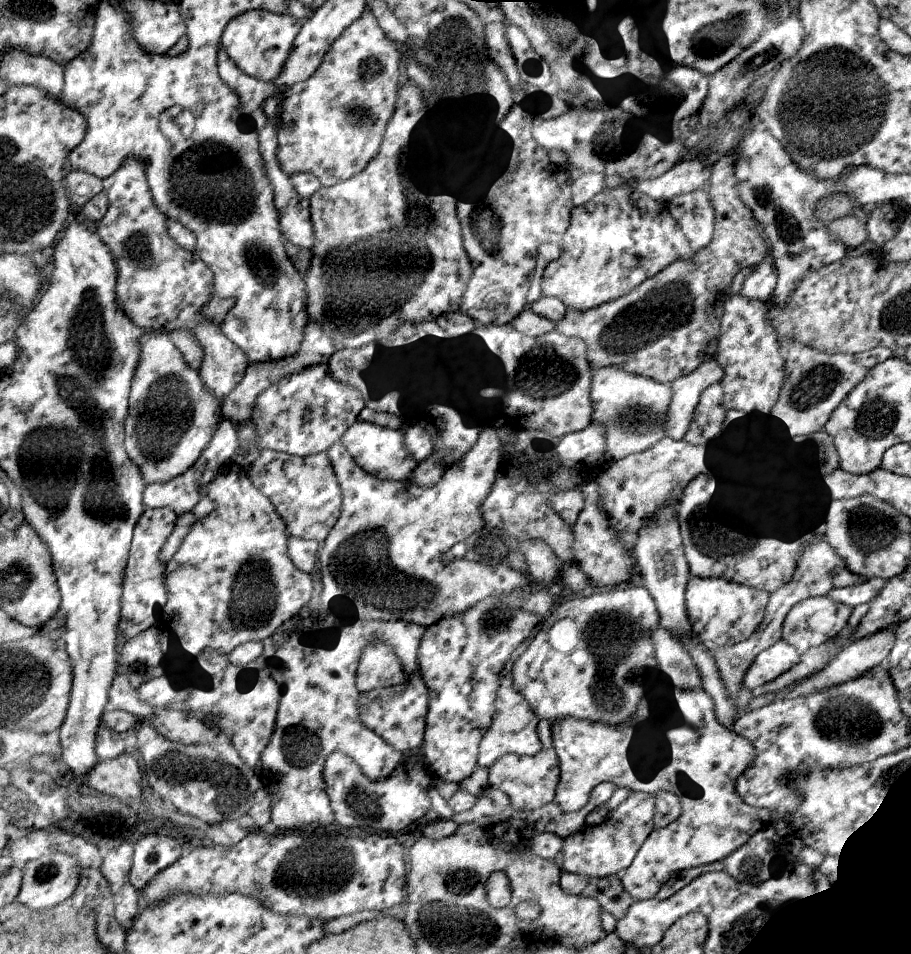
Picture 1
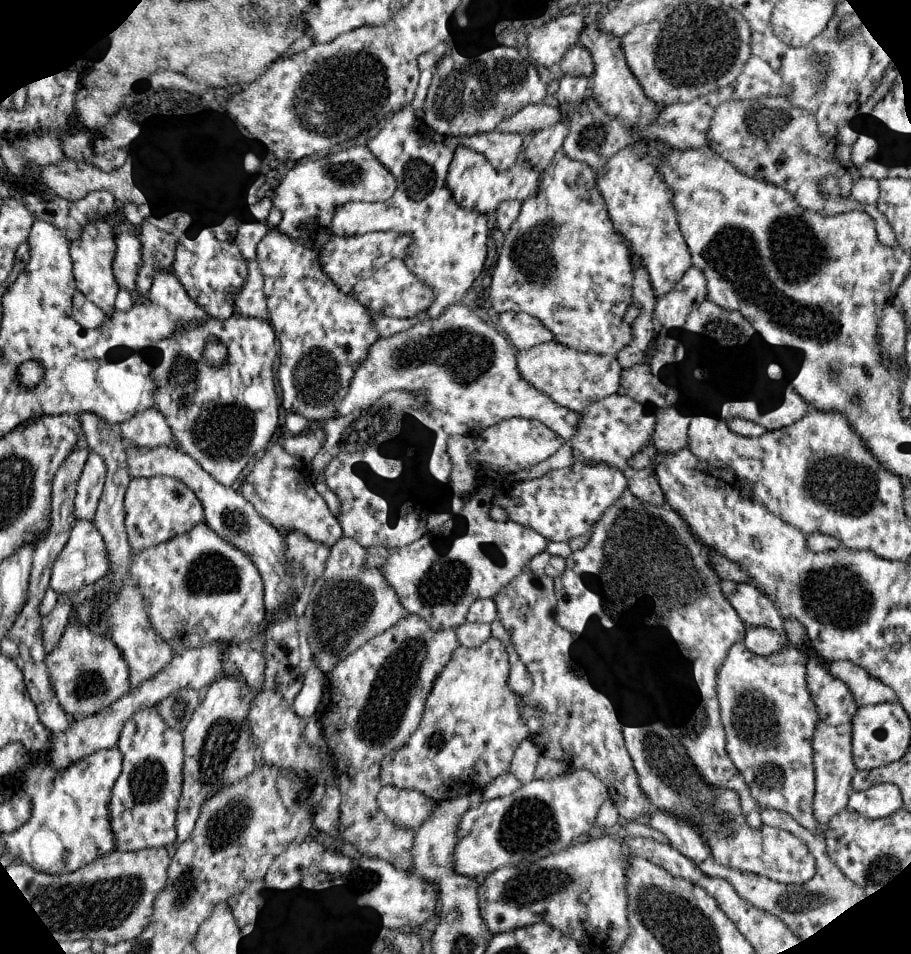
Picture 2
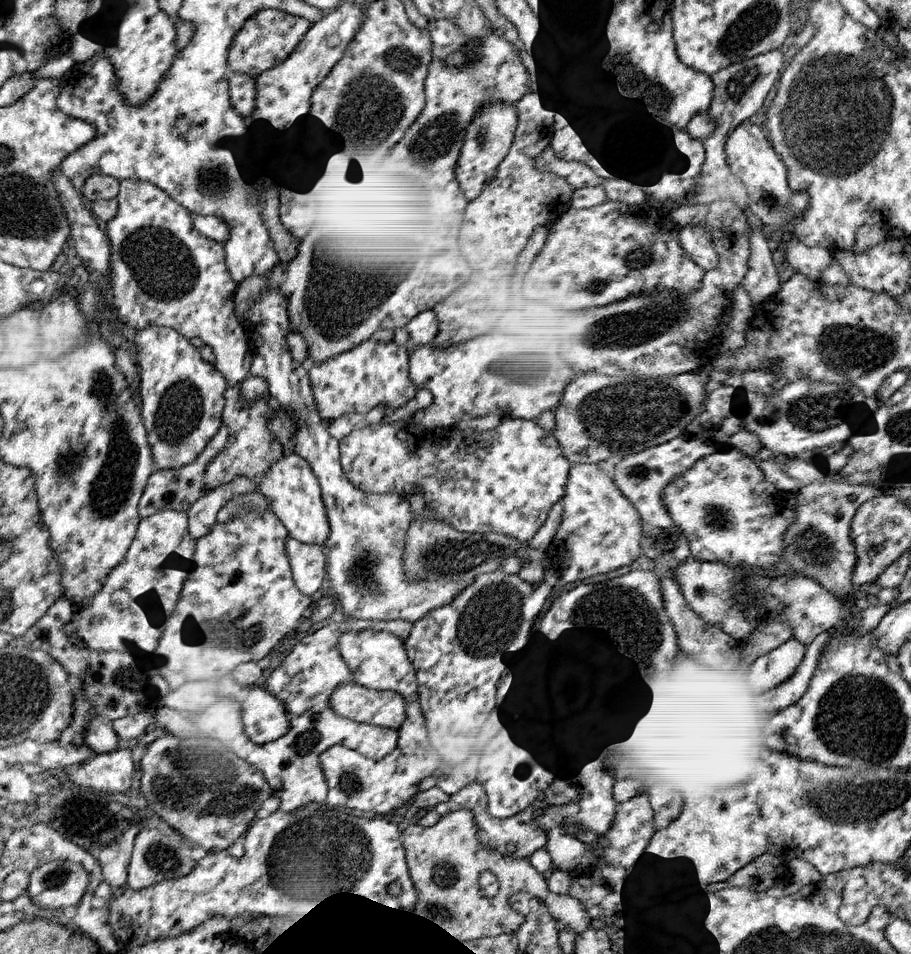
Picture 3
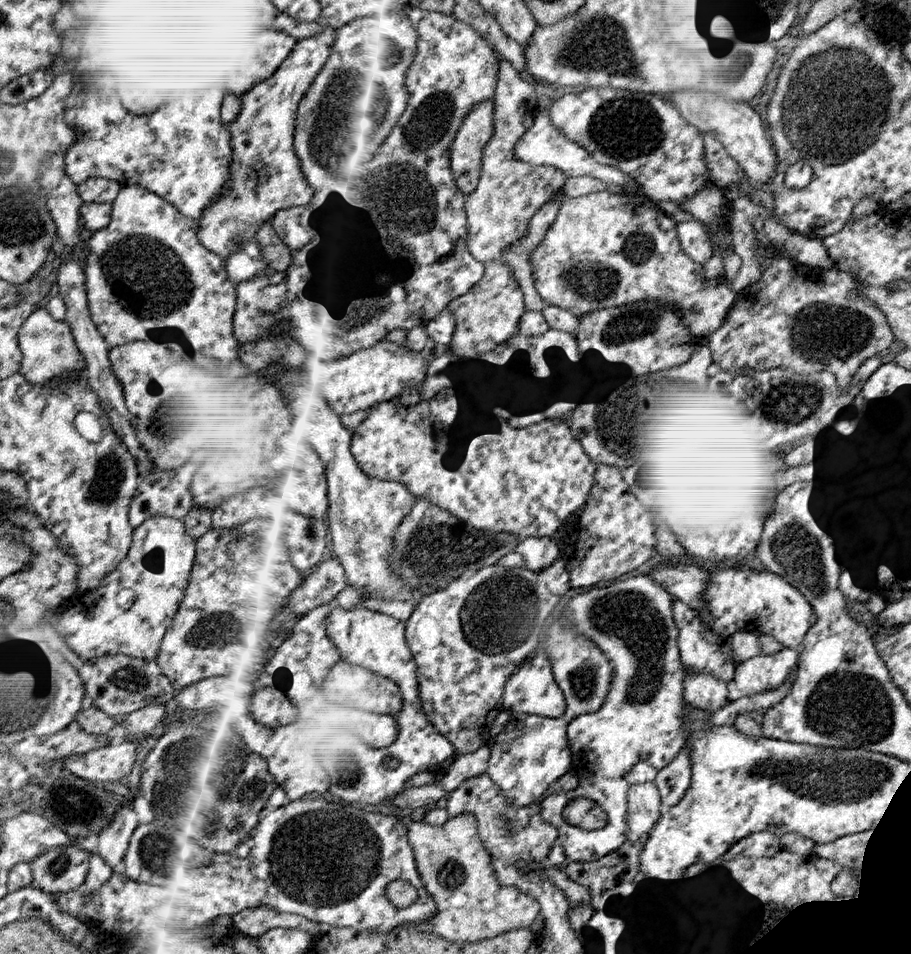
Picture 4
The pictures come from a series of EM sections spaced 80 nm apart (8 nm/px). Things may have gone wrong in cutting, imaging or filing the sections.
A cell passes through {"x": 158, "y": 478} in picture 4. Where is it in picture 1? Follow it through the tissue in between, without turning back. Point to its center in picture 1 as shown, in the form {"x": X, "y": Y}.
{"x": 182, "y": 493}

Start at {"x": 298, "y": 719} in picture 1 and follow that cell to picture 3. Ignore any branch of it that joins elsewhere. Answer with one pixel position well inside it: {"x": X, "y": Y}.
{"x": 314, "y": 669}

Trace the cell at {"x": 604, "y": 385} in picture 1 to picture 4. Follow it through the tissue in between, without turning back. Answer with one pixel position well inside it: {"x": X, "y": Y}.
{"x": 620, "y": 421}

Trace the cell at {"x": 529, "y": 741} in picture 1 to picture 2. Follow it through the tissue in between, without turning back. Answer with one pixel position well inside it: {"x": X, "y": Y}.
{"x": 250, "y": 301}

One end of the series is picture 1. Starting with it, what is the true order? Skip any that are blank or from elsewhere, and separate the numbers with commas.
1, 2, 3, 4

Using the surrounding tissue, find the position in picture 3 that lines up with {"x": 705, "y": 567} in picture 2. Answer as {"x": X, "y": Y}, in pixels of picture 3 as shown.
{"x": 307, "y": 258}

